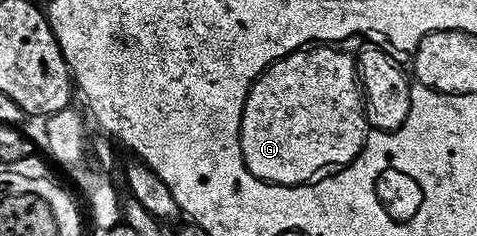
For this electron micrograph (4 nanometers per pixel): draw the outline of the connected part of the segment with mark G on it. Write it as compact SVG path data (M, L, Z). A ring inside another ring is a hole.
M308 45L269 64L256 78L245 97L239 126L243 164L258 179L297 187L316 177L352 163L363 151L369 134L367 113L354 54L335 45Z

